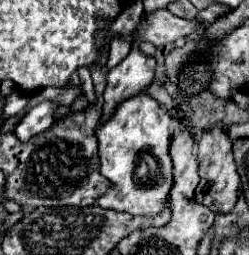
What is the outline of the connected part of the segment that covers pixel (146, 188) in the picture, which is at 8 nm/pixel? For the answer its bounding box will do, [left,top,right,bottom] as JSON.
[96,91,176,215]

